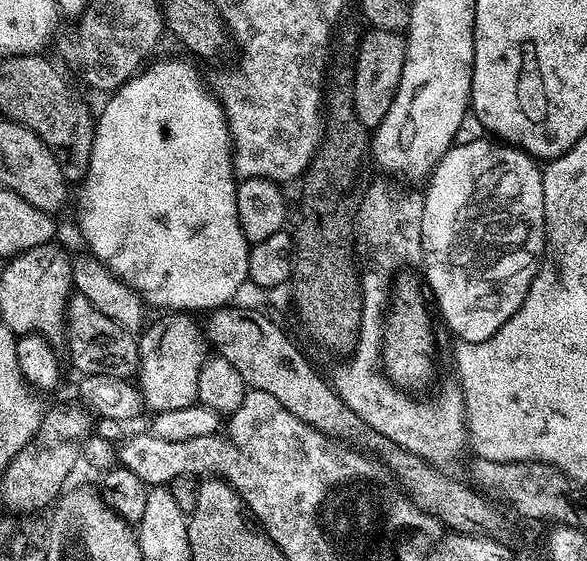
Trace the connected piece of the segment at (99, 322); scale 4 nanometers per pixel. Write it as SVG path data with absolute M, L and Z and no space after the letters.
M76 294L65 301L63 333L69 343L69 360L85 378L129 378L139 367L139 344L134 333L123 331L107 314L99 314L87 298Z

